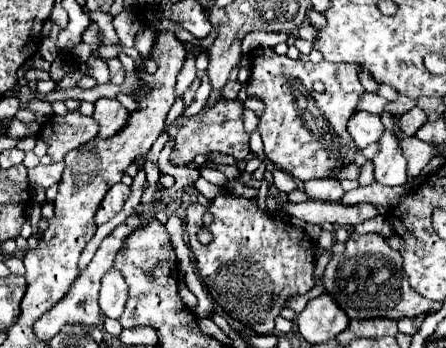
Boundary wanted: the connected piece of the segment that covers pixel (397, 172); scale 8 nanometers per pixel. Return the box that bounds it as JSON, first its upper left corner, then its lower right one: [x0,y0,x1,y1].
[373,112,407,186]

